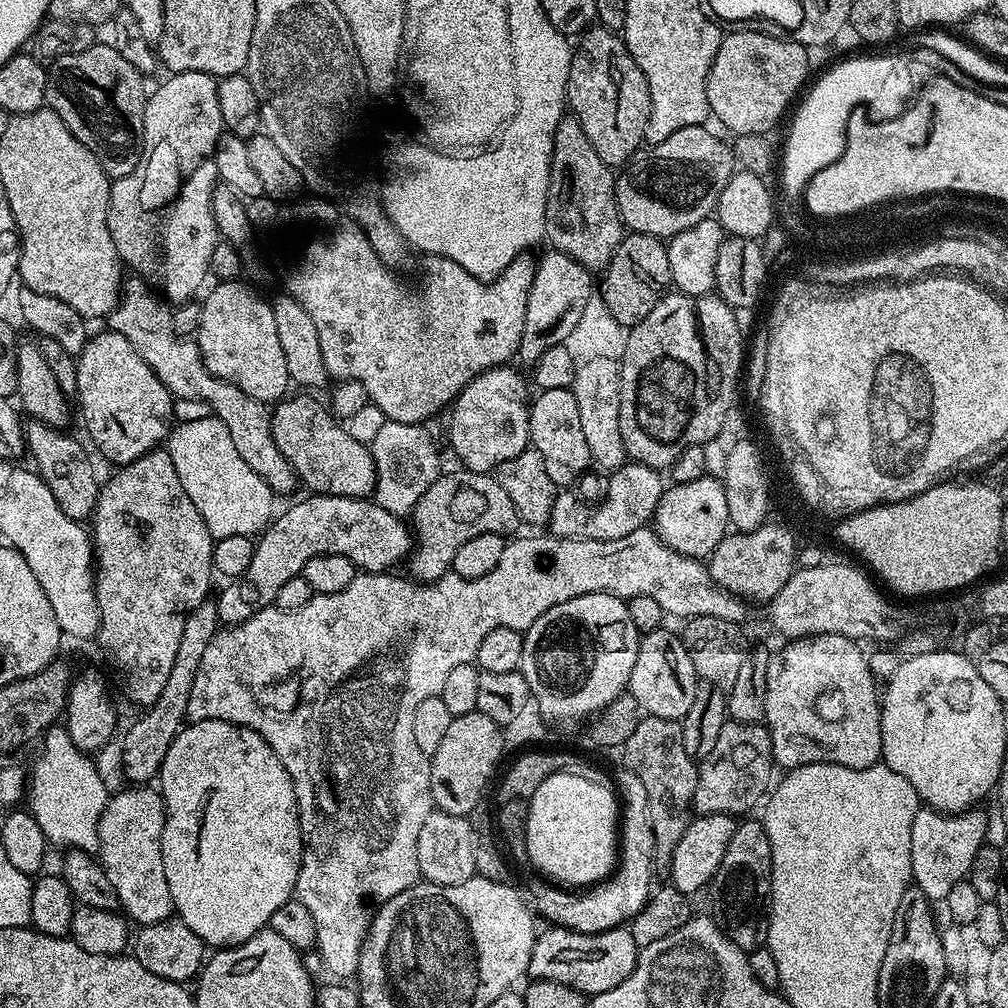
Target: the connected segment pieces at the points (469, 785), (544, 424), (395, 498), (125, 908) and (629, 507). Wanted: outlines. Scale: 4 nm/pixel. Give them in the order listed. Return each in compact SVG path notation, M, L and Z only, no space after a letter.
M471 712L453 717L449 729L446 730L445 737L442 738L438 750L430 757L430 794L432 803L437 809L446 814L455 816L471 817L475 808L481 807L484 791L488 788L488 783L492 780L492 775L496 772L496 767L500 764L500 755L506 751L506 740L501 725L494 722L492 718L487 718L481 712Z
M571 388L535 393L530 404L530 444L538 450L538 454L542 454L542 462L546 462L546 474L550 474L550 482L557 486L572 486L568 484L574 483L590 468L590 446L586 446L578 402L574 402Z
M387 419L370 440L375 460L376 484L372 498L388 513L405 517L442 474L438 448L423 425Z
M124 786L120 793L109 795L108 805L102 810L102 818L98 822L98 859L101 868L104 869L106 878L110 878L110 886L114 886L114 894L118 894L118 902L123 915L129 921L137 925L157 924L163 920L169 919L173 915L172 899L170 898L170 886L166 886L166 870L162 866L162 830L164 829L164 799L160 797L159 791L152 786Z
M635 462L625 463L615 469L608 480L608 489L600 500L600 505L589 514L574 497L571 491L559 493L554 502L554 510L550 514L547 527L554 536L575 536L586 540L613 540L626 538L626 534L634 534L634 530L645 527L655 517L656 507L666 487L661 473L655 468Z

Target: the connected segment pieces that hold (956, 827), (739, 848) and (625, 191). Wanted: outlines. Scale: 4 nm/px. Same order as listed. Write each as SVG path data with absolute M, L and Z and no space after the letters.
M921 806L918 814L914 814L914 826L910 826L910 862L912 863L912 878L915 887L928 895L929 901L947 901L950 890L958 886L971 873L974 858L980 848L985 847L984 835L988 832L988 816L979 812L979 807L961 810L955 814L945 814L935 808Z
M744 818L737 823L734 838L730 838L730 846L726 846L720 869L710 885L716 899L711 909L716 923L738 947L745 950L761 947L766 936L766 913L772 899L770 838L759 819L748 819L752 818Z
M690 126L670 134L666 142L643 149L644 196L636 194L630 186L616 186L616 205L629 233L671 238L715 213L718 198L734 171L734 152L729 141L727 144L719 140L706 129Z

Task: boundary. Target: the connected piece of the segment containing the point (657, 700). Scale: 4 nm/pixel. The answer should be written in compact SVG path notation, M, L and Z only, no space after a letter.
M661 626L641 635L638 662L634 662L634 674L630 674L626 692L634 696L644 716L683 721L694 702L698 677L683 639L666 629Z

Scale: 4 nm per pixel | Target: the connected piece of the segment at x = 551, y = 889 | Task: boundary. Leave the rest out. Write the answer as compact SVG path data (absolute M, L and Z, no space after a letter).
M647 807L623 809L622 812L622 835L618 840L618 867L612 875L591 885L585 887L583 891L573 890L568 886L557 886L544 878L535 878L526 888L526 900L533 913L541 921L558 928L569 928L571 932L581 932L582 934L598 934L611 928L619 928L627 925L642 910L642 906L648 900L653 891L652 872L654 873L654 861L656 858L656 839L652 833L652 823L648 817Z

